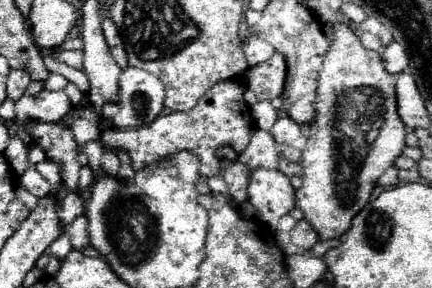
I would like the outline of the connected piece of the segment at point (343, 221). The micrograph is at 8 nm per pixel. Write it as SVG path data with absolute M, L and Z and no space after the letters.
M348 20L332 24L332 44L318 74L316 94L316 116L308 124L310 138L300 158L304 174L302 186L296 190L296 206L306 214L306 220L322 234L322 238L334 238L342 236L348 226L352 226L352 218L364 210L378 178L396 164L396 158L404 156L408 128L400 122L396 110L396 76L384 70L380 52L368 50Z

